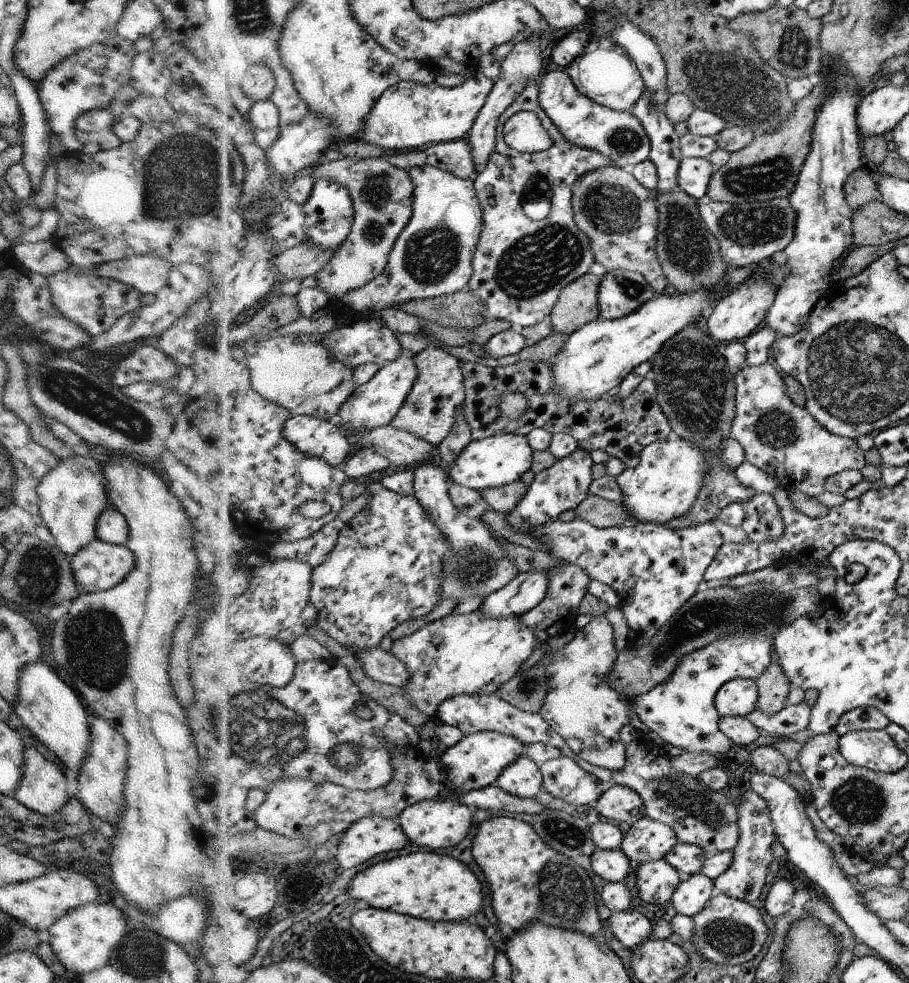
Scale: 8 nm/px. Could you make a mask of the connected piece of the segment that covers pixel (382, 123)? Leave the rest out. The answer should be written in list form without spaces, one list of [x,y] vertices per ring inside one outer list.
[[[471,69],[465,87],[449,89],[437,84],[426,85],[402,81],[392,85],[376,103],[367,130],[360,138],[367,143],[386,147],[390,153],[422,149],[436,143],[466,139],[479,116],[495,81],[480,71]]]

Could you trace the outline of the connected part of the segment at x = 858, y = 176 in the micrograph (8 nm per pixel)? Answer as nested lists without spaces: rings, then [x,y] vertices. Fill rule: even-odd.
[[[858,167],[854,172],[851,172],[846,183],[844,183],[843,191],[847,203],[853,211],[871,200],[880,201],[882,195],[879,186],[872,180],[868,167]]]

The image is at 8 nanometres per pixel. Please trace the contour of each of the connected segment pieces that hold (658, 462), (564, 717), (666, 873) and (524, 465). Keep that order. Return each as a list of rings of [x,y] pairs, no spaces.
[[[676,435],[644,448],[639,466],[627,467],[616,477],[623,494],[620,503],[627,510],[629,521],[666,524],[672,519],[686,515],[694,506],[700,487],[703,486],[707,462],[713,458],[709,451]]]
[[[606,615],[594,617],[587,625],[579,629],[569,644],[556,651],[547,661],[549,692],[539,715],[566,741],[572,750],[591,765],[603,769],[619,771],[625,767],[627,760],[626,745],[619,735],[624,725],[629,724],[633,710],[632,699],[618,692],[607,682],[607,676],[615,666],[618,658],[614,648],[614,629]]]
[[[664,859],[650,861],[637,867],[636,888],[645,903],[667,903],[680,880],[682,878],[679,871]]]
[[[503,434],[472,441],[464,450],[455,467],[450,472],[452,483],[458,483],[472,490],[503,487],[521,480],[522,474],[530,471],[533,448],[525,435]]]

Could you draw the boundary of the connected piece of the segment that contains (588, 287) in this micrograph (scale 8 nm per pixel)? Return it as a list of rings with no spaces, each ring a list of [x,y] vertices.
[[[586,274],[568,284],[548,316],[554,331],[570,336],[598,319],[598,312],[601,312],[598,310],[599,288],[603,278],[604,275]]]

